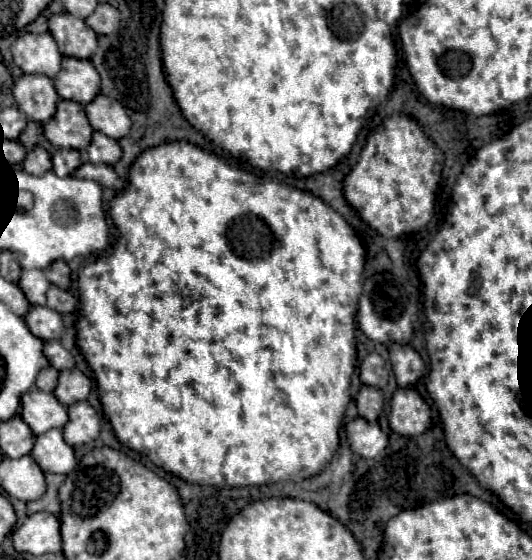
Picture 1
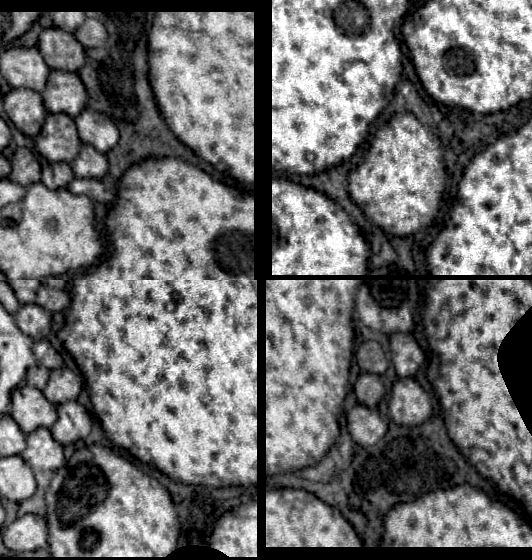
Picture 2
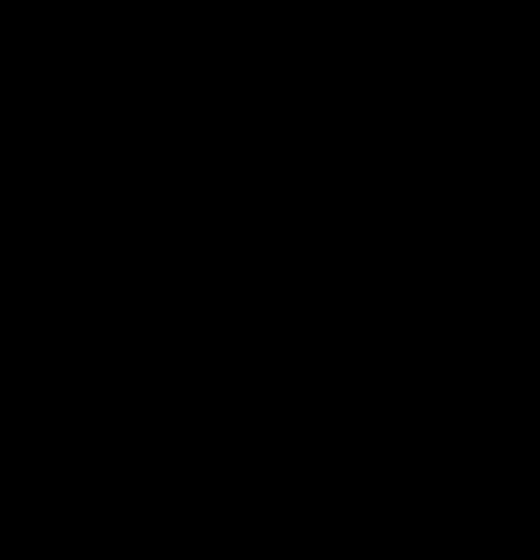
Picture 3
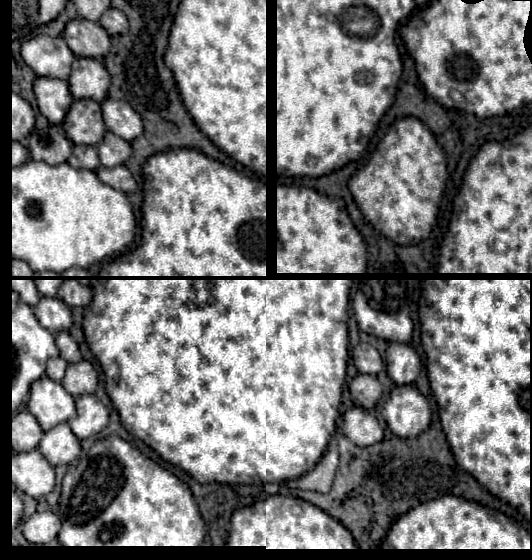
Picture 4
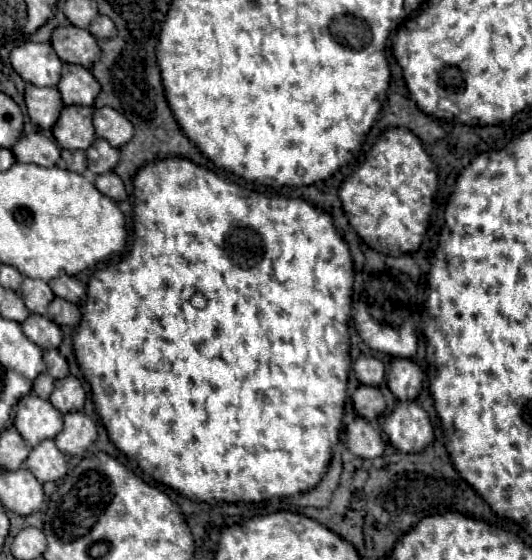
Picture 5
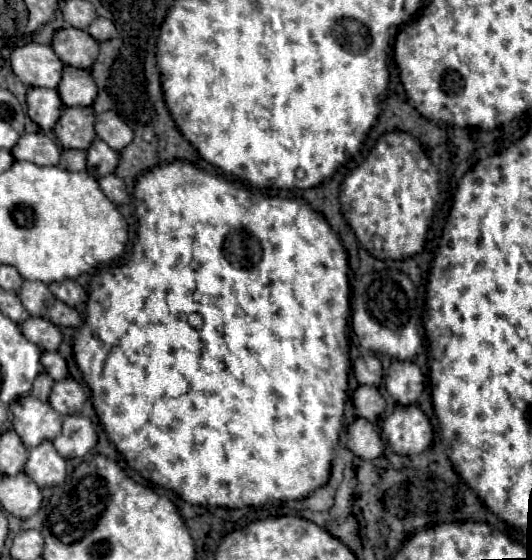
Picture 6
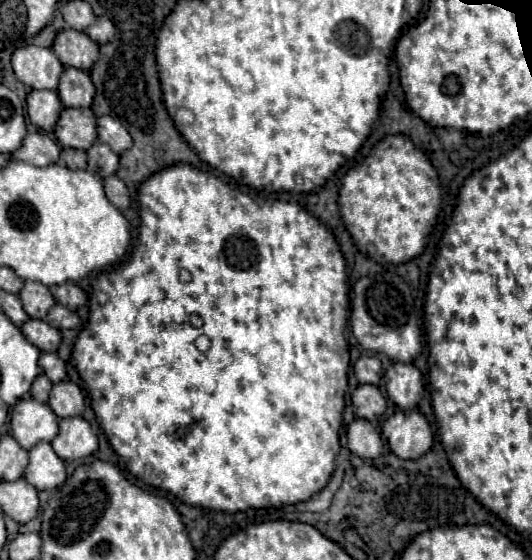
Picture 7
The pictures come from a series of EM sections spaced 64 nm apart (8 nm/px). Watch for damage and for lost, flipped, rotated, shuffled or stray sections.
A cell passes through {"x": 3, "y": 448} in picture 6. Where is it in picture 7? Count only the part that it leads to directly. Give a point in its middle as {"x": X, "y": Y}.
{"x": 10, "y": 461}

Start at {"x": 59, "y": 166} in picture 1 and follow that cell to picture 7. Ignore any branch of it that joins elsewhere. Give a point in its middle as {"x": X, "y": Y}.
{"x": 73, "y": 159}

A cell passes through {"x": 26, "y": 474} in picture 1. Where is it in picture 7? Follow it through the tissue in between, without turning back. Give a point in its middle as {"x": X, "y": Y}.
{"x": 17, "y": 498}

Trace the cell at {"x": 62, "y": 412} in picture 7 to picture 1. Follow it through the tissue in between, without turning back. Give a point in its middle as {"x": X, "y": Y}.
{"x": 73, "y": 387}

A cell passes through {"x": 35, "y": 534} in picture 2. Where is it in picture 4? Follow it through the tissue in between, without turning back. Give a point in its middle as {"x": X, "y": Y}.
{"x": 42, "y": 527}

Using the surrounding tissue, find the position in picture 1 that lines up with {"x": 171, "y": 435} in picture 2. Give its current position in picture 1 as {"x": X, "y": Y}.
{"x": 180, "y": 439}

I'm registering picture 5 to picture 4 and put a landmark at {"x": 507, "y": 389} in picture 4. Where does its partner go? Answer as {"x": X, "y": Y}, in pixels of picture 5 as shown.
{"x": 510, "y": 401}

